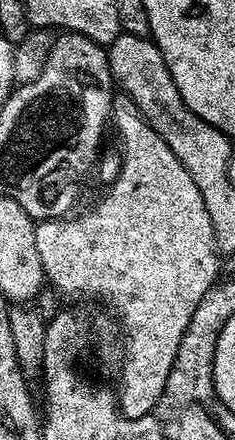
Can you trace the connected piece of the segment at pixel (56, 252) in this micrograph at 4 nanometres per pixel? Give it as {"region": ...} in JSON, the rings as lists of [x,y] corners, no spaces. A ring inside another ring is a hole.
{"region":[[[113,96],[110,125],[116,128],[120,149],[124,152],[116,182],[97,203],[96,209],[89,213],[73,221],[53,219],[39,222],[34,243],[38,243],[38,259],[42,259],[47,284],[53,285],[64,299],[97,297],[100,301],[109,301],[116,308],[121,321],[119,324],[126,334],[122,345],[124,366],[120,369],[120,389],[115,390],[116,401],[122,415],[142,419],[155,410],[162,387],[166,387],[170,367],[174,367],[174,355],[178,355],[178,343],[186,331],[186,323],[190,323],[190,315],[194,315],[194,307],[200,302],[200,277],[216,269],[214,262],[204,262],[204,257],[216,253],[216,244],[210,211],[206,211],[206,203],[202,203],[202,191],[198,191],[194,179],[190,179],[190,171],[178,163],[178,155],[166,147],[158,131],[147,125],[129,97]]]}

